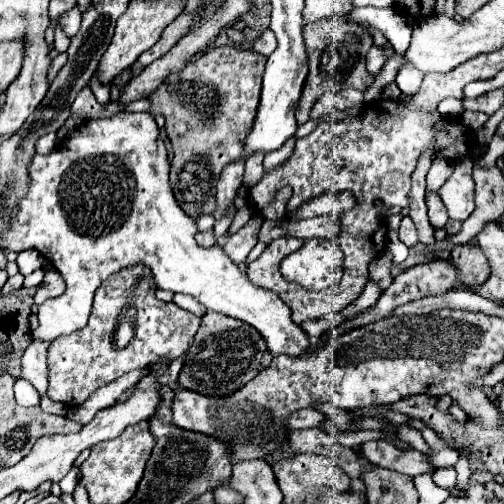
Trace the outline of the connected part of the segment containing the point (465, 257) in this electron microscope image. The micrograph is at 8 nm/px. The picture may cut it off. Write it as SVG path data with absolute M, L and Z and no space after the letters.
M468 242L468 244L454 246L450 260L460 272L458 280L460 282L464 280L464 284L470 284L470 286L484 284L484 280L490 276L490 262L486 260L482 248L476 244Z

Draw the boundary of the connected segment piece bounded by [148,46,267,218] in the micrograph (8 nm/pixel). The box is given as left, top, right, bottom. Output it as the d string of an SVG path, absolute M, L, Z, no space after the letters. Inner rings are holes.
M218 46L202 54L196 62L188 64L184 70L168 76L168 80L148 96L152 100L150 114L164 114L166 118L166 134L174 148L170 186L176 202L190 218L214 214L216 210L218 176L224 164L240 158L240 152L244 152L244 136L248 136L252 128L252 120L256 120L256 108L260 104L260 88L262 88L262 74L266 61L267 57L241 50L239 47Z

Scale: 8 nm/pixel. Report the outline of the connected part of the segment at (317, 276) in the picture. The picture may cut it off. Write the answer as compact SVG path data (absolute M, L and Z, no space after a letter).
M308 238L298 252L282 260L280 272L288 282L296 282L306 290L326 290L340 282L342 262L344 254L332 240Z

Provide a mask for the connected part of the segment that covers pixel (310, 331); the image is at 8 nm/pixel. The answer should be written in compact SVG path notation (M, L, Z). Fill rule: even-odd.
M330 314L330 316L318 318L318 320L308 320L308 322L300 324L300 326L302 326L302 330L304 330L308 336L318 338L318 336L326 334L326 332L332 329L332 326L336 326L336 324L340 324L340 322L342 322L342 320L338 318L338 314Z

